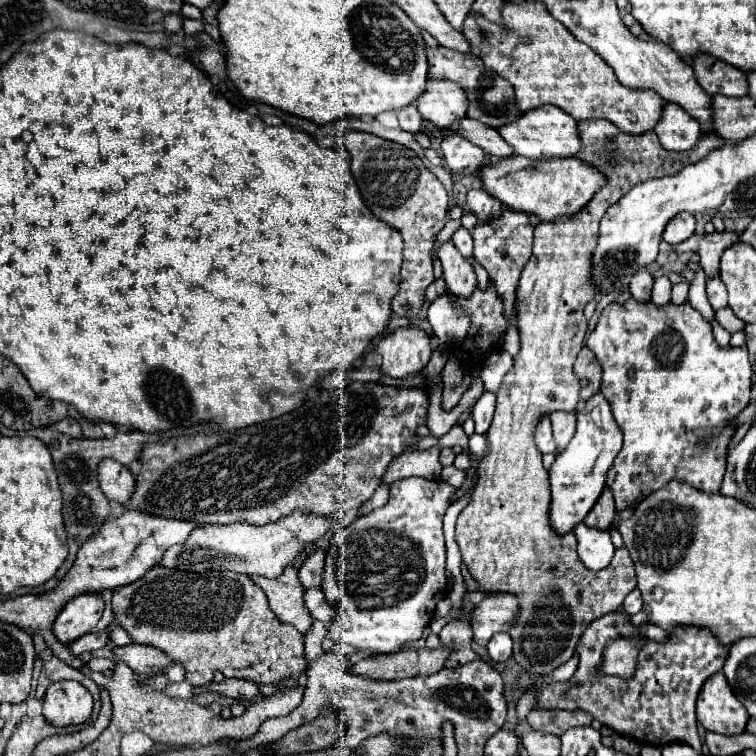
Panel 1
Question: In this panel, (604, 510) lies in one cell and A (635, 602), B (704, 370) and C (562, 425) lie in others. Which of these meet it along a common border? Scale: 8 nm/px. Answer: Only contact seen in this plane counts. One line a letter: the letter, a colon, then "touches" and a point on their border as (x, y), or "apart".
A: apart
B: touches (613, 498)
C: apart

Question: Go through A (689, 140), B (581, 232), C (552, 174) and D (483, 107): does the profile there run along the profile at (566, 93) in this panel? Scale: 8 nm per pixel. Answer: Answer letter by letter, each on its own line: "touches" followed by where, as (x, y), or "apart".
A: touches (660, 117)
B: touches (616, 126)
C: apart
D: touches (500, 76)

